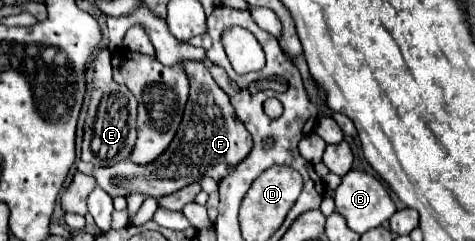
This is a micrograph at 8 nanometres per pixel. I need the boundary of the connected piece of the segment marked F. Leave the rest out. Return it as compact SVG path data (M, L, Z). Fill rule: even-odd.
M186 63L186 75L190 79L190 99L184 109L182 127L178 127L170 147L144 167L128 161L120 161L112 167L94 167L96 183L110 195L110 197L126 197L130 193L142 193L146 197L166 197L182 187L202 179L214 177L222 179L234 165L244 159L252 149L252 137L246 131L244 123L236 119L236 113L230 105L228 95L216 87L210 71L204 63Z

